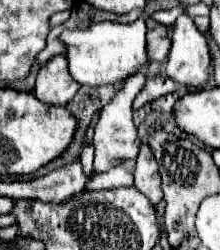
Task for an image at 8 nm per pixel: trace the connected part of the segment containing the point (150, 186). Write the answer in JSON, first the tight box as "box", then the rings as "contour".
{"box":[133,142,163,206],"contour":[[[147,142],[141,144],[139,156],[137,156],[137,164],[133,170],[135,176],[135,188],[145,194],[151,204],[155,206],[159,200],[163,200],[163,192],[161,192],[161,176],[159,176],[159,166],[155,162],[155,156],[149,148]]]}

